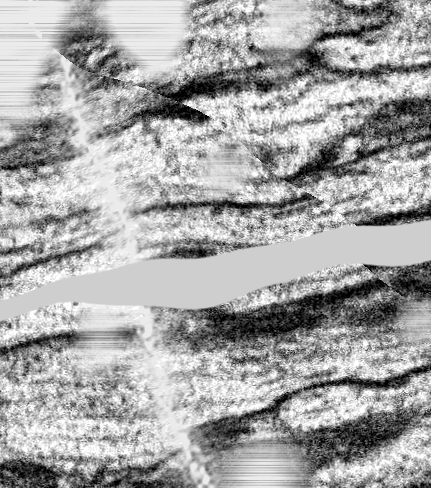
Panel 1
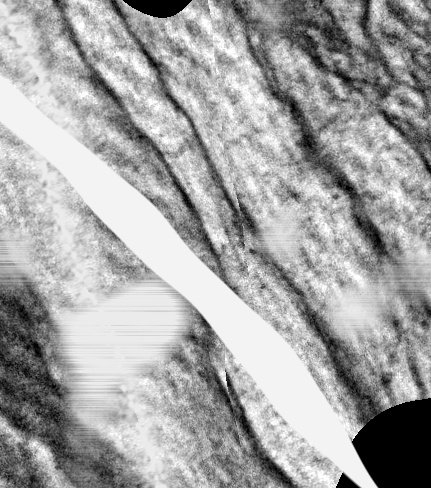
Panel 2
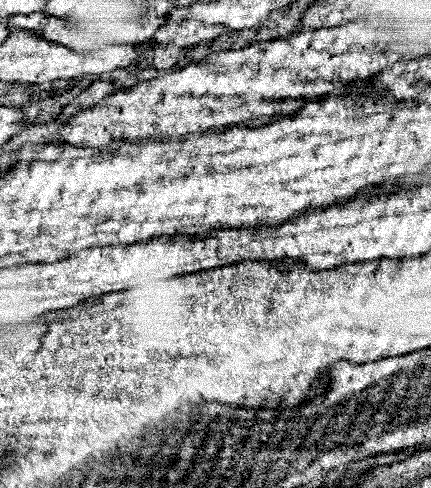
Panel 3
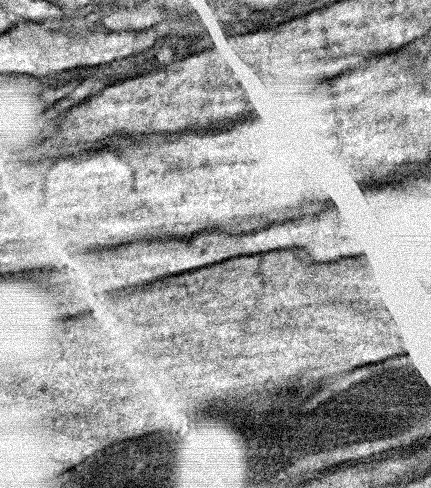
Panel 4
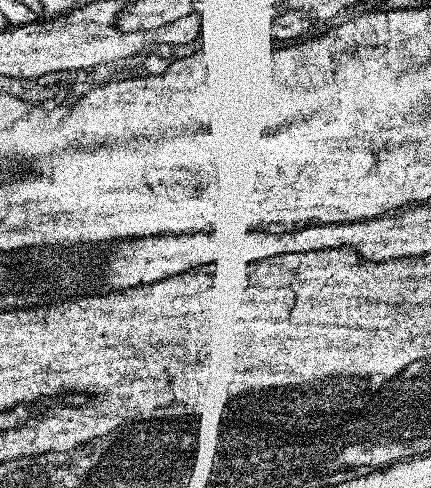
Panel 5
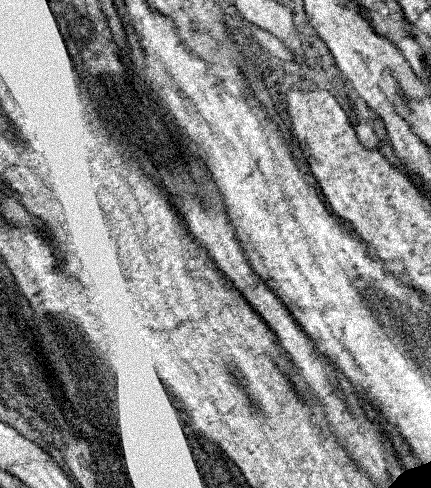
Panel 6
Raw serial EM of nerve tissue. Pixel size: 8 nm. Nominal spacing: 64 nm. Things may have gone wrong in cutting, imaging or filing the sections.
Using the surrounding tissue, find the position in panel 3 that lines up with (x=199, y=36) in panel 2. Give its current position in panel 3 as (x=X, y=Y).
(x=5, y=205)

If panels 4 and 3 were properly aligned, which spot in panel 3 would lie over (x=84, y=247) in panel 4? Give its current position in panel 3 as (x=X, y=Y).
(x=96, y=249)

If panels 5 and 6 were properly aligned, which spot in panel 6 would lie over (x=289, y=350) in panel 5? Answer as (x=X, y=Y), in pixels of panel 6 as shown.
(x=153, y=337)

